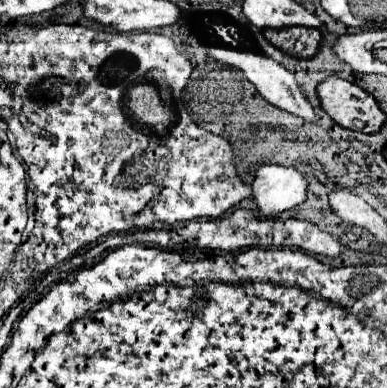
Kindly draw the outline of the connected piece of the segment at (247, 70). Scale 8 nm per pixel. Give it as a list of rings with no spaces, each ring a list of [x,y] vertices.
[[[207,47],[207,55],[213,59],[213,61],[219,61],[223,65],[229,65],[229,67],[235,67],[239,71],[243,71],[243,75],[255,85],[255,89],[259,91],[259,95],[263,99],[267,99],[269,103],[273,103],[275,107],[279,109],[285,109],[293,115],[299,115],[303,117],[305,121],[315,121],[315,113],[313,113],[313,107],[309,105],[309,101],[305,99],[305,95],[301,93],[293,73],[289,73],[283,65],[275,63],[273,59],[261,55],[261,53],[249,53],[249,51],[237,51],[237,49],[225,49],[225,47]]]

